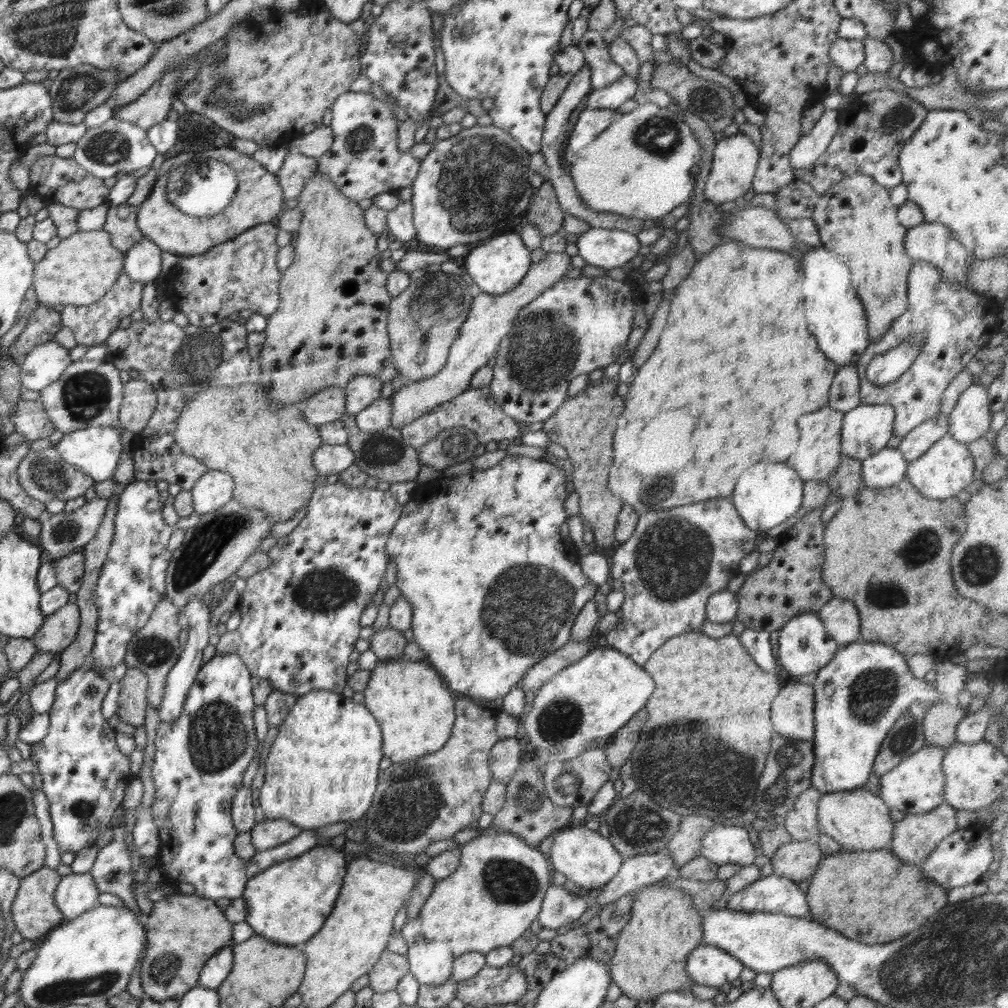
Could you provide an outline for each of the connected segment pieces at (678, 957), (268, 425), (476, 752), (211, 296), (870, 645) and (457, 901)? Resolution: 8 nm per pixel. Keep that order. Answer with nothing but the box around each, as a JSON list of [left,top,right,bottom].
[[611,885,703,1002],[175,383,322,521],[365,696,499,853],[172,220,283,327],[811,639,926,794],[421,829,552,958]]

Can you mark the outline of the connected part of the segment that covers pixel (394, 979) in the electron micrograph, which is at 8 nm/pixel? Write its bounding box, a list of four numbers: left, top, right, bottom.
[367,948,408,993]

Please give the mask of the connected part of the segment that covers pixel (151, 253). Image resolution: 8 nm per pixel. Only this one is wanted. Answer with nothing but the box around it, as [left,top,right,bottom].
[122,236,163,284]

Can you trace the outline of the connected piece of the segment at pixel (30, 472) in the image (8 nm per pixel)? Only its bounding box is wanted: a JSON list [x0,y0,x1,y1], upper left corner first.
[17,446,94,503]

